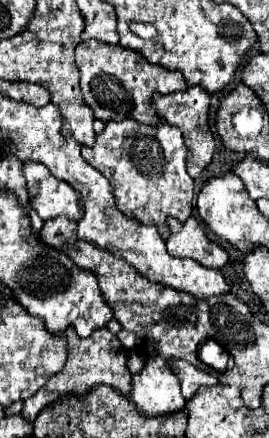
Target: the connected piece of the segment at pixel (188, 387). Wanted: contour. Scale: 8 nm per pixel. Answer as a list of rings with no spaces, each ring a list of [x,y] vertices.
[[[184,360],[174,362],[172,370],[180,378],[182,394],[184,394],[186,400],[190,400],[198,392],[198,388],[202,388],[202,386],[216,386],[218,384],[216,376],[212,376],[212,374],[208,374],[208,372],[188,364],[188,362],[184,362]]]

